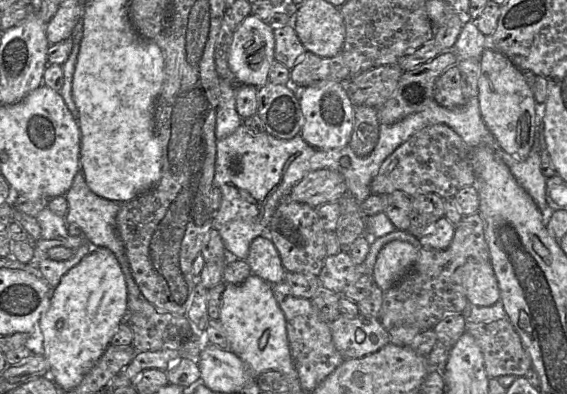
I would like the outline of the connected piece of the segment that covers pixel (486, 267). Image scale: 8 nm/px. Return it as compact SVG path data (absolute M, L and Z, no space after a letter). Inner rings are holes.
M470 258L462 268L462 281L470 305L488 306L501 300L501 287L490 261Z

